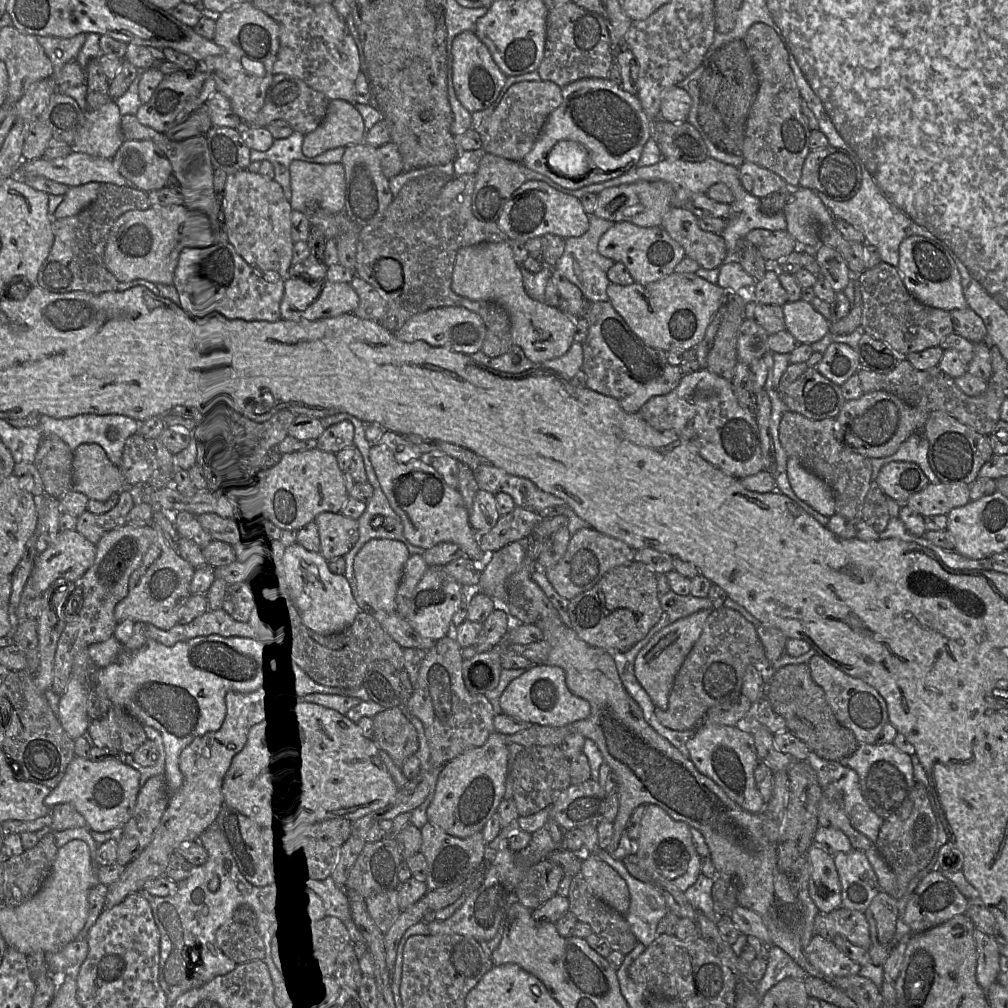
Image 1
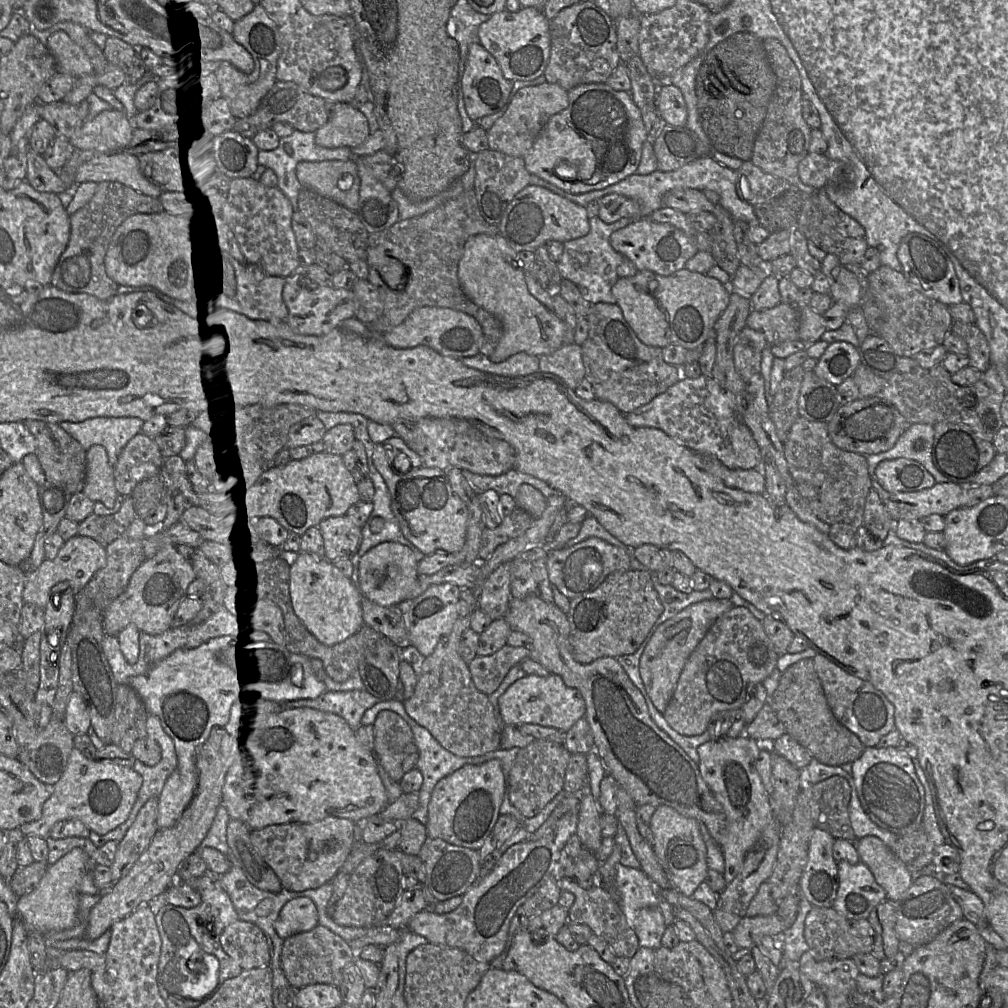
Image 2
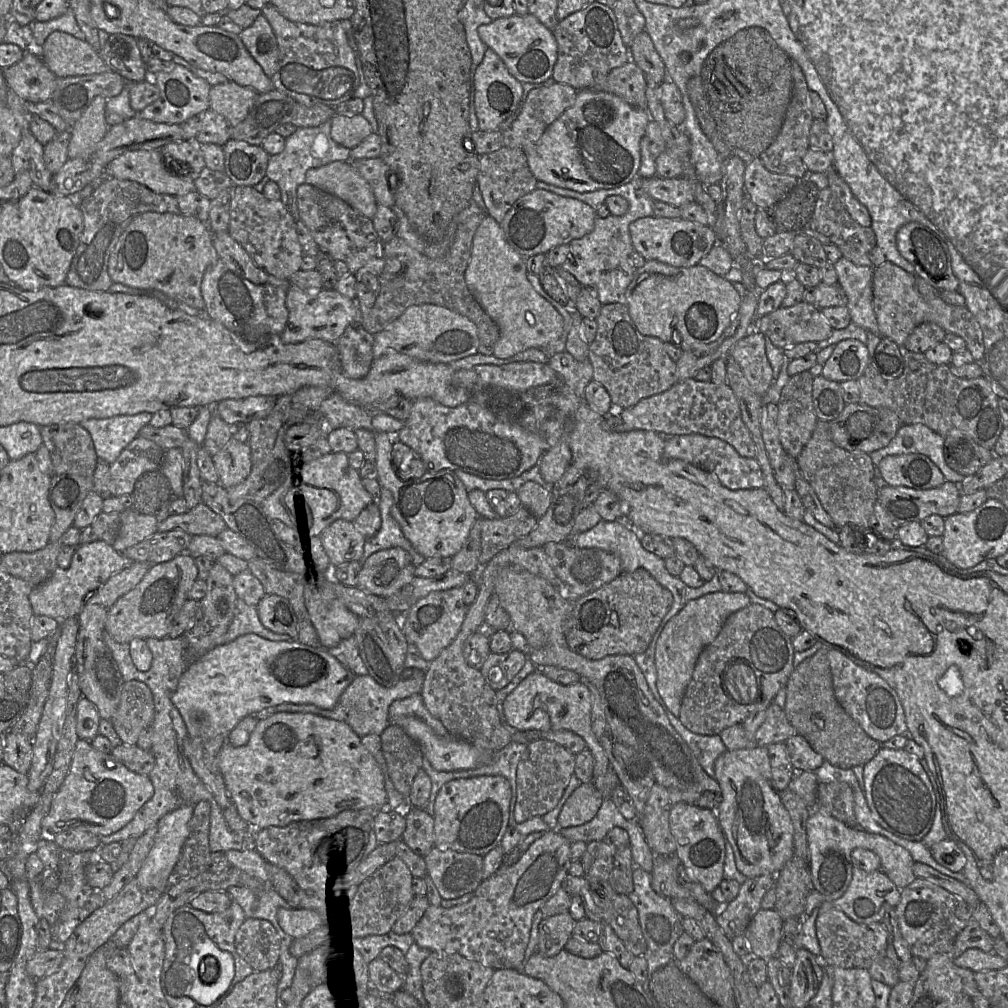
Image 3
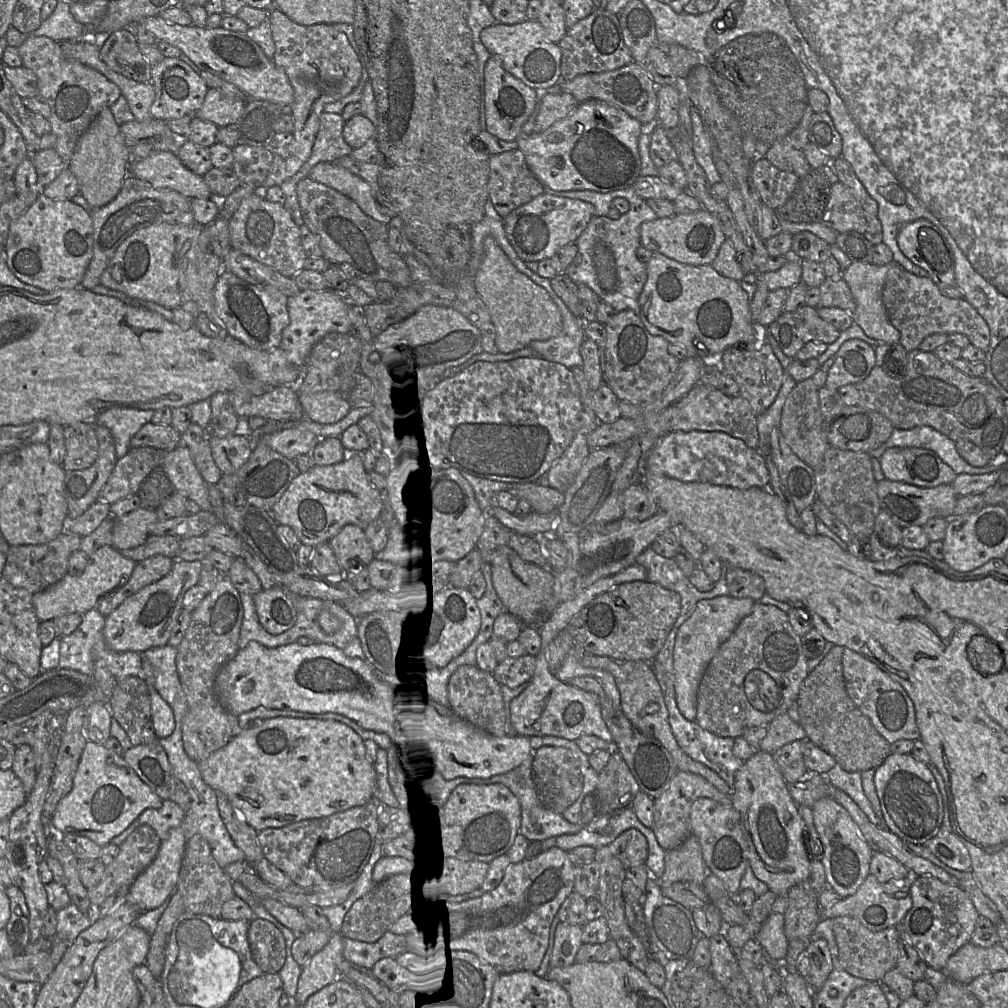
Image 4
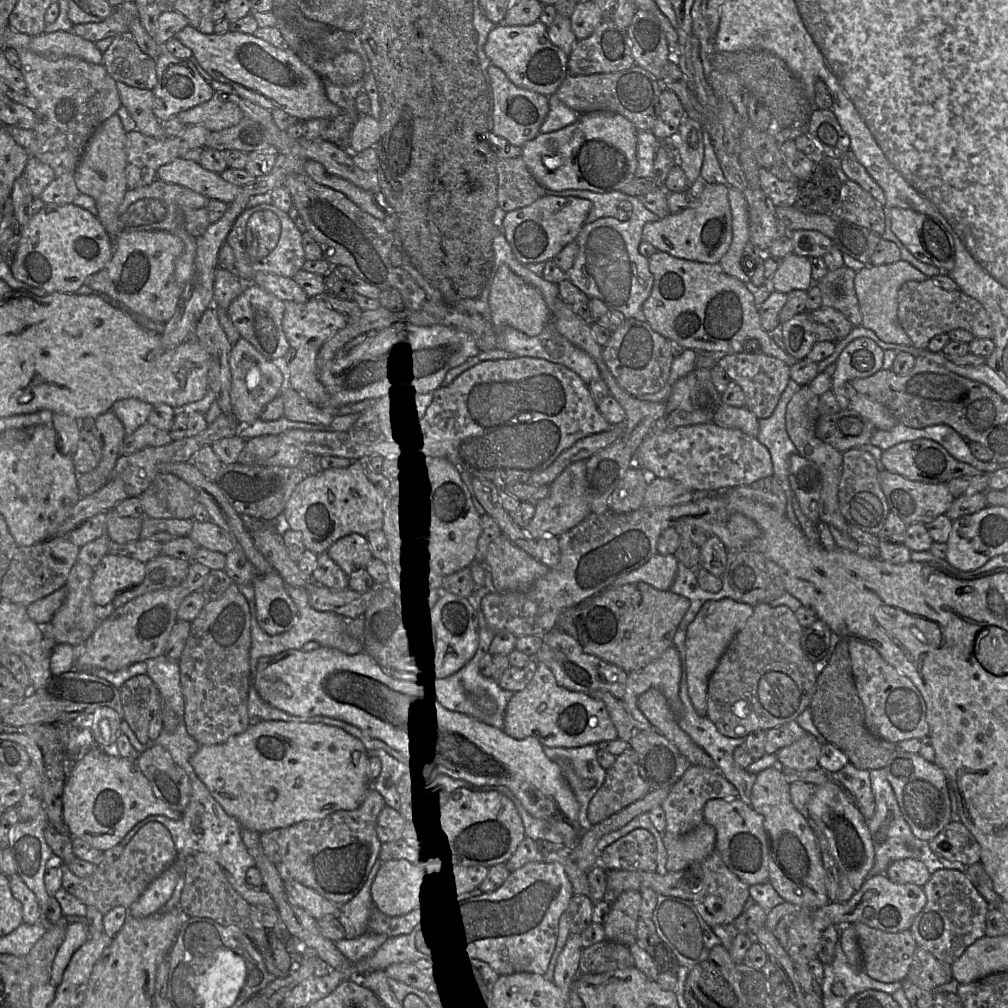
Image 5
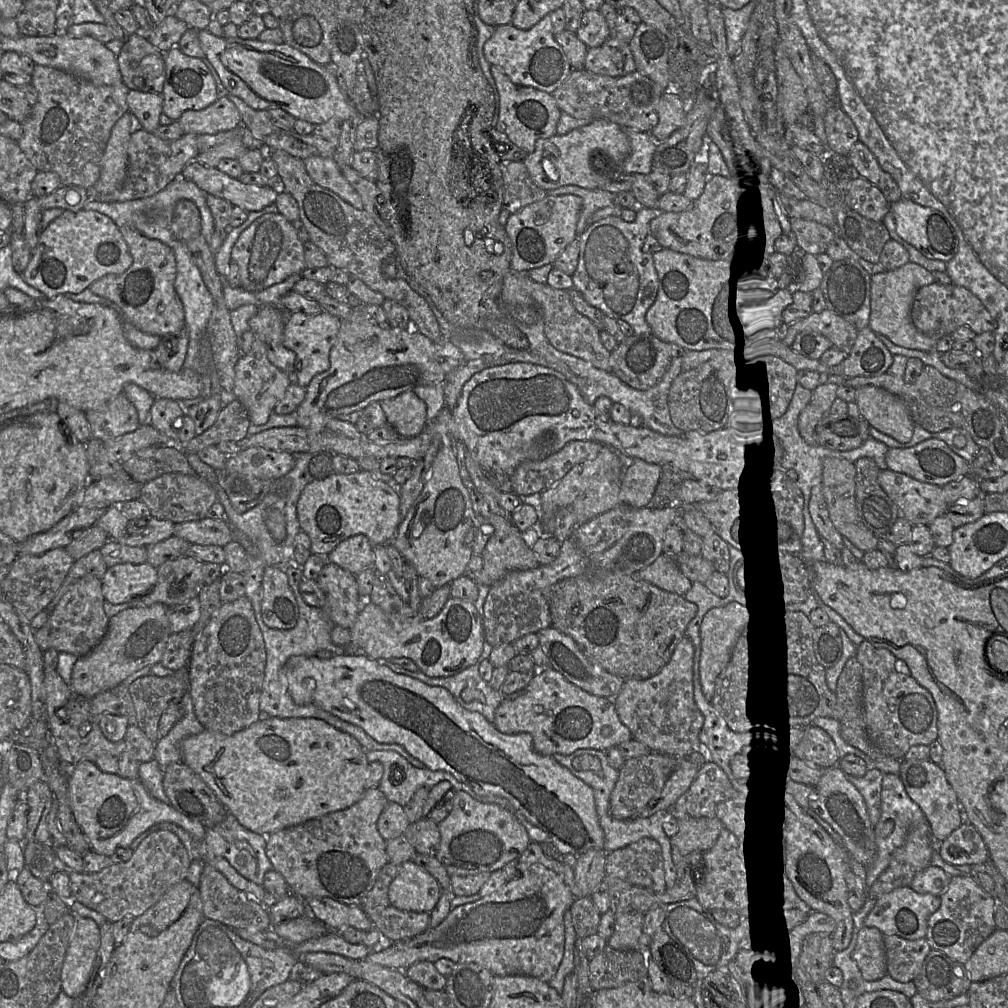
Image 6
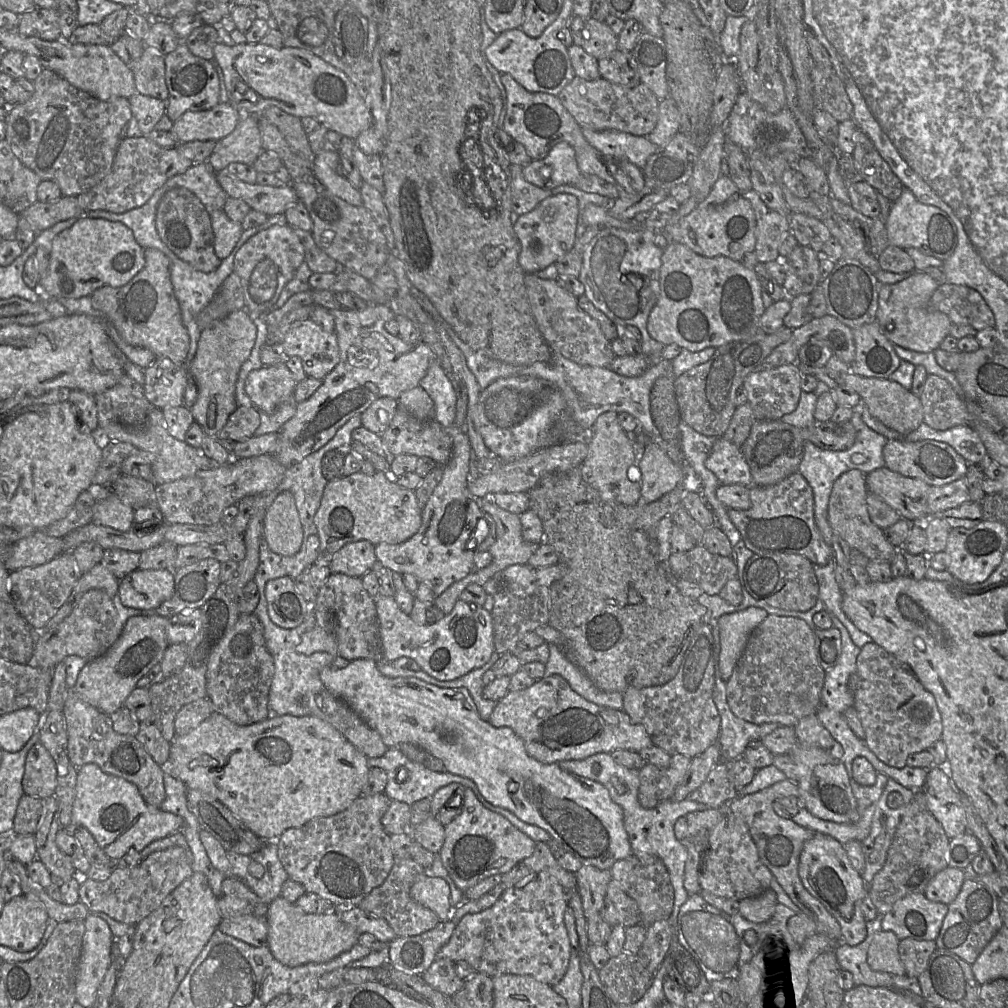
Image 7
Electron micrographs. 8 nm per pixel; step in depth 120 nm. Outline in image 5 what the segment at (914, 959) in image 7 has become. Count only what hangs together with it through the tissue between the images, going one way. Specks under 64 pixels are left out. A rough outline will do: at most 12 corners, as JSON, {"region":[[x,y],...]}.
{"region":[[852,924],[862,970],[872,979],[907,978],[918,947],[910,931]]}

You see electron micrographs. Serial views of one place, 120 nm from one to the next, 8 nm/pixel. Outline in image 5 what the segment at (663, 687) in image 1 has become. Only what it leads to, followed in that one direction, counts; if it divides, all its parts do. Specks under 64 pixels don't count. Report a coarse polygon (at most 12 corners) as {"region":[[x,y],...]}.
{"region":[[706,601],[689,624],[684,671],[699,715],[711,674],[754,612]]}

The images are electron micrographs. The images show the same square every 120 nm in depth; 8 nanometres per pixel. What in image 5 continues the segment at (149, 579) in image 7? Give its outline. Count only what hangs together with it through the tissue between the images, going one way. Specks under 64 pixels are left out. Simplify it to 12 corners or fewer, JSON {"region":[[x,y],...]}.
{"region":[[106,554],[94,568],[95,604],[142,583],[145,563]]}

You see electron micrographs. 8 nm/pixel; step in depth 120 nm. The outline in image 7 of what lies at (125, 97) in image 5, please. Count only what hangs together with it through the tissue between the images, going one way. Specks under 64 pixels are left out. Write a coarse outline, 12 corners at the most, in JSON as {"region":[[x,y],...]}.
{"region":[[139,92],[129,99],[132,115],[148,135],[166,102]]}

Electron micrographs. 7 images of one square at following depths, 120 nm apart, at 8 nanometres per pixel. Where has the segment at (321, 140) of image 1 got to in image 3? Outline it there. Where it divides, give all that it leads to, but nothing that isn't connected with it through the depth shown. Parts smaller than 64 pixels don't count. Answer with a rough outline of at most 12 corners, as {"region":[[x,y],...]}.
{"region":[[335,113],[330,136],[352,149],[372,133],[361,115]]}

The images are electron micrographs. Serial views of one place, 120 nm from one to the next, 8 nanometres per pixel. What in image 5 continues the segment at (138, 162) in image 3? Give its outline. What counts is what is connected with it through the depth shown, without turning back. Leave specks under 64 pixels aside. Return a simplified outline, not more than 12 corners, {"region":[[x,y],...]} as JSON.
{"region":[[176,158],[157,179],[230,204],[240,187],[198,162]]}

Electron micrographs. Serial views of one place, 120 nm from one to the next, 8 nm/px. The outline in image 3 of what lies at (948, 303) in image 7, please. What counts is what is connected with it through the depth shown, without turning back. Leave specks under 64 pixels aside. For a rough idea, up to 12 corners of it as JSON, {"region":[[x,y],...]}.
{"region":[[874,267],[879,335],[903,347],[931,322],[961,337],[974,361],[983,331],[966,306],[923,297],[914,275]]}

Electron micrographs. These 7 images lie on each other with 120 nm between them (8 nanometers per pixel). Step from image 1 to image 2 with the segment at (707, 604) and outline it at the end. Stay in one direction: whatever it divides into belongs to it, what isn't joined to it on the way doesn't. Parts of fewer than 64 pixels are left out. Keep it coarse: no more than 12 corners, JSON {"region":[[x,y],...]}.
{"region":[[651,573],[664,606],[653,627],[658,627],[694,603],[714,598],[709,589],[683,593],[662,585]]}

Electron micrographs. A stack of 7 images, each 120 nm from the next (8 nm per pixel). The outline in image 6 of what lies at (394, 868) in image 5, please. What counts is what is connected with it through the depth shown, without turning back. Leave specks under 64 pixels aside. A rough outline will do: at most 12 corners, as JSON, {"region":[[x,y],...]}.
{"region":[[412,860],[389,886],[392,906],[430,913],[442,889]]}

